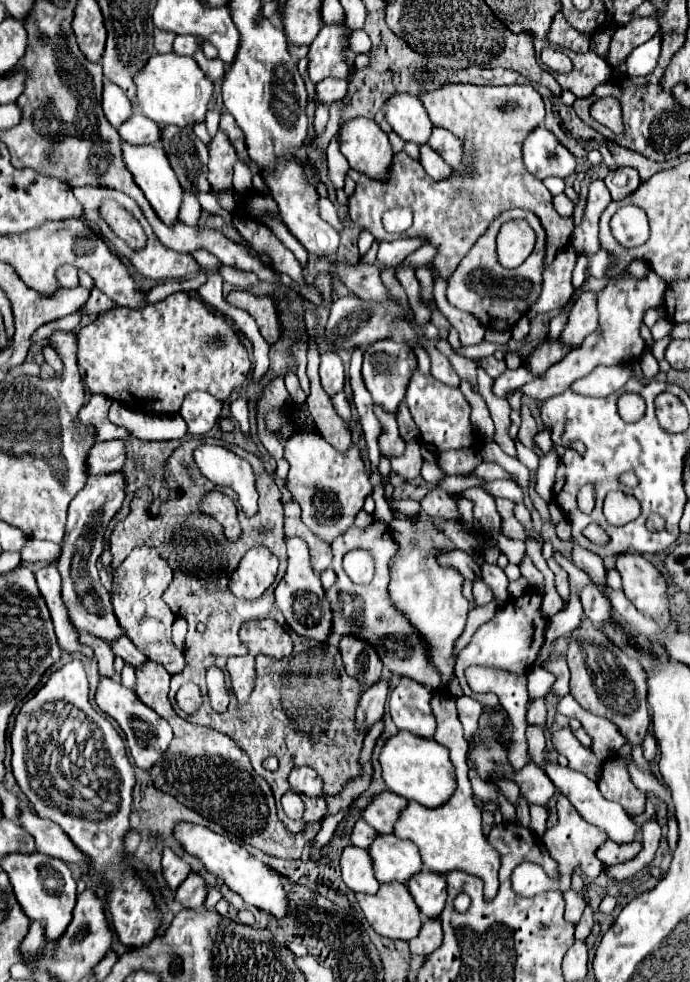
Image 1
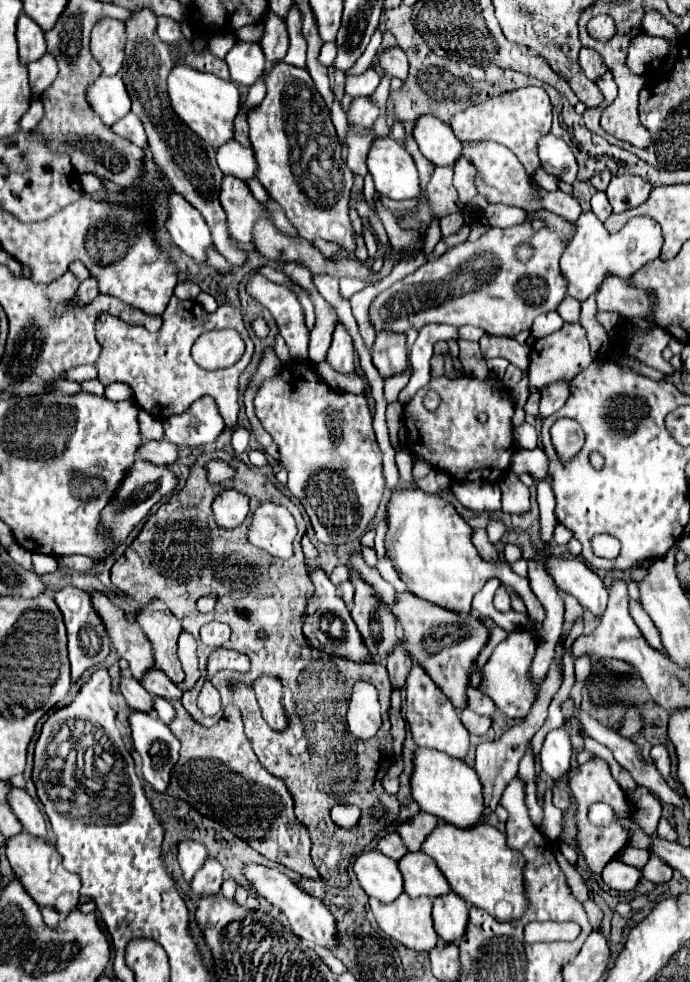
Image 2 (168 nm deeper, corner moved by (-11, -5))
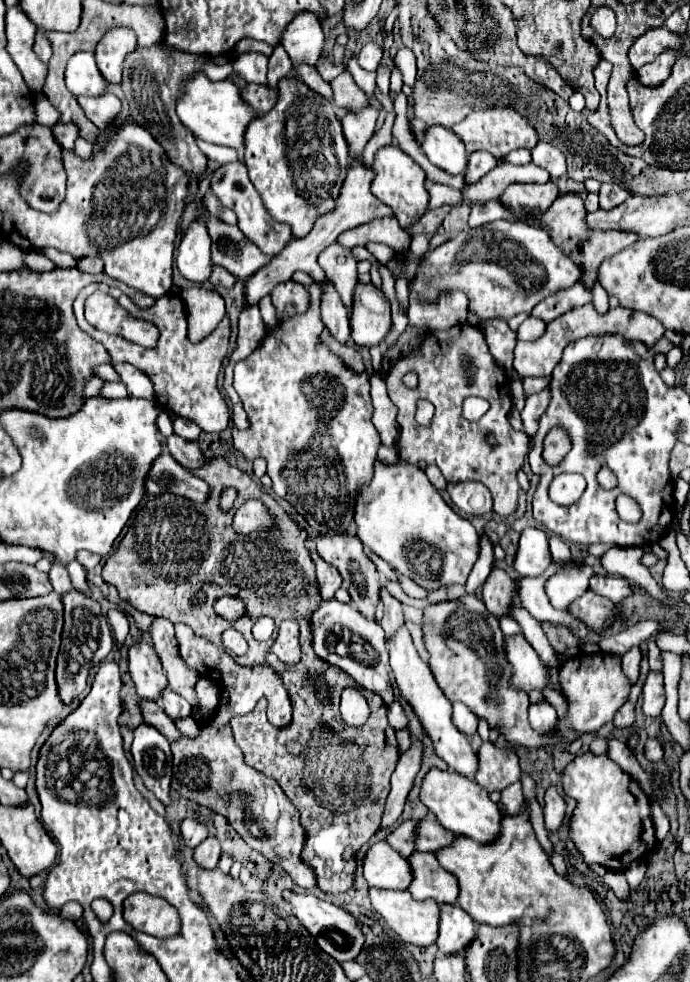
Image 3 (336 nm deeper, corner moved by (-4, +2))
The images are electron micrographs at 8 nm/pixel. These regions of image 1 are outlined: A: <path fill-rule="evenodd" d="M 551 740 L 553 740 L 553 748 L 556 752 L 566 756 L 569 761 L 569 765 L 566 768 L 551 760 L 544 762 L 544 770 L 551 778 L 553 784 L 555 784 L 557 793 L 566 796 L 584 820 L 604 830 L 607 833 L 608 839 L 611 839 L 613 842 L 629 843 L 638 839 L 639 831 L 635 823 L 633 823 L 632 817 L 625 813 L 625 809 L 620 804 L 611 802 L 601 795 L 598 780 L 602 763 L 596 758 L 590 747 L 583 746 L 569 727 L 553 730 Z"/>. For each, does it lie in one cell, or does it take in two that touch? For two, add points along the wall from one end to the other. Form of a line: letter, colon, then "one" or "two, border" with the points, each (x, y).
A: two, border (568, 767), (577, 768), (589, 778), (597, 781)

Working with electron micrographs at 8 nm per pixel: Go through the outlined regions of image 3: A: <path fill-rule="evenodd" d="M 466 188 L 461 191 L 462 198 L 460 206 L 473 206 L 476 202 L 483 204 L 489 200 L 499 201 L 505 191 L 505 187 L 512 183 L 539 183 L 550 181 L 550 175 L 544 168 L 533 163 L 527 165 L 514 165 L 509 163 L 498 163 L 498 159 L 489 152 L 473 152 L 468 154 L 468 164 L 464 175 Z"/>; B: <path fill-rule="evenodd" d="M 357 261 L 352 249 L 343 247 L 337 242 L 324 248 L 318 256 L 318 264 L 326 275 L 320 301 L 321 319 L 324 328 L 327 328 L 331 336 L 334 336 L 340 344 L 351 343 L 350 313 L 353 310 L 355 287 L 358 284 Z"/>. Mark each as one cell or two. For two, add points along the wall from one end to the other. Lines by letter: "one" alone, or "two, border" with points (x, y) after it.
A: two, border (498, 163), (479, 179), (467, 185)
B: two, border (327, 278), (336, 289), (342, 304), (350, 312)

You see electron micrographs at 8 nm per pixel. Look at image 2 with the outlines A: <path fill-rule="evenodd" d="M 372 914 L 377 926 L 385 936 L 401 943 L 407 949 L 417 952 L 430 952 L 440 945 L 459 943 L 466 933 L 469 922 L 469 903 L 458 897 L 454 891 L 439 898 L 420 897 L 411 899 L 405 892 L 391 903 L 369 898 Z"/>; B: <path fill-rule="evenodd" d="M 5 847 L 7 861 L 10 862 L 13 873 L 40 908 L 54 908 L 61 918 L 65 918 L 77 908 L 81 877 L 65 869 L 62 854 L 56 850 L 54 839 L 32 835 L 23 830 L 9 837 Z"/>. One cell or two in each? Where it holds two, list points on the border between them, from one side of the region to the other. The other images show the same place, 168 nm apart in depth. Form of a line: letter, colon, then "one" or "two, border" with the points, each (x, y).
A: two, border (433, 900), (431, 917), (440, 944)
B: one

